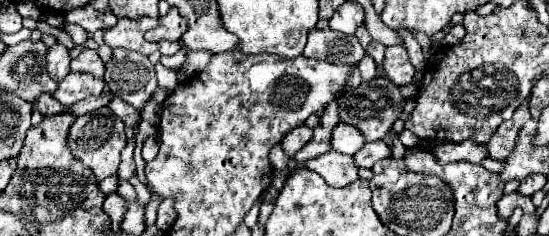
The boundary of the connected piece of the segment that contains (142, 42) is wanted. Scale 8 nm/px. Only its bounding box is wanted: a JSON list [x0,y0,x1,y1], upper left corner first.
[105,18,159,54]

